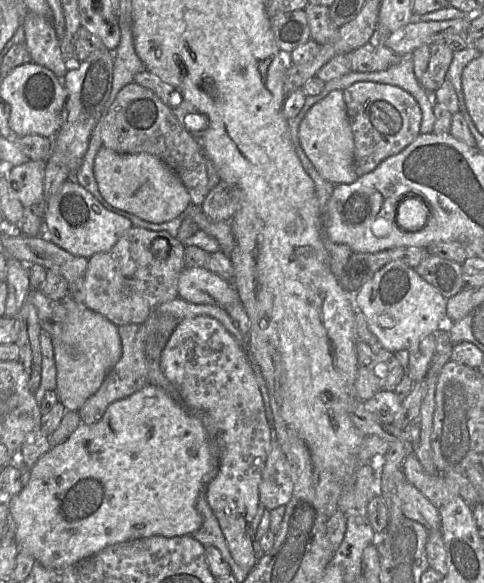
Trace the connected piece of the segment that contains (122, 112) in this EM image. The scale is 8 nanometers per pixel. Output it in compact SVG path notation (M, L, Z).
M132 82L118 92L105 116L101 139L102 145L114 152L148 153L162 160L179 176L194 205L201 206L210 191L200 141L180 124L172 110L150 89Z

